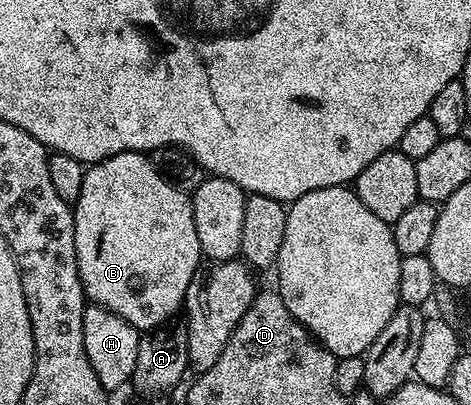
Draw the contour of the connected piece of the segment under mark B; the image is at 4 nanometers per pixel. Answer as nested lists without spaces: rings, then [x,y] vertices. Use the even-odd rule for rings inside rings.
[[[124,152],[115,154],[111,158],[101,160],[97,164],[88,165],[83,178],[83,190],[79,190],[77,203],[72,205],[73,221],[75,222],[75,258],[79,266],[79,278],[86,297],[92,303],[111,310],[111,314],[119,314],[131,326],[138,330],[157,330],[165,324],[173,315],[182,311],[187,294],[187,286],[191,286],[191,278],[195,270],[203,263],[201,247],[199,246],[199,234],[195,234],[195,214],[193,213],[193,201],[190,193],[181,192],[171,182],[163,178],[161,171],[153,165],[152,159],[144,152]]]

